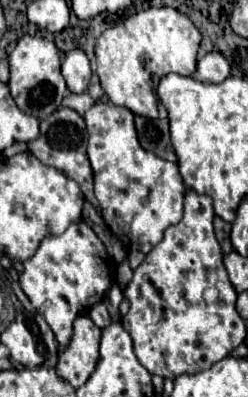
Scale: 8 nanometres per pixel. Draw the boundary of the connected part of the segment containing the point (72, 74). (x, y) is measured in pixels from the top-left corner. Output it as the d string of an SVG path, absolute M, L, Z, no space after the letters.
M72 49L64 61L62 61L62 75L66 79L66 85L72 93L84 93L90 85L92 69L86 53L82 49Z

